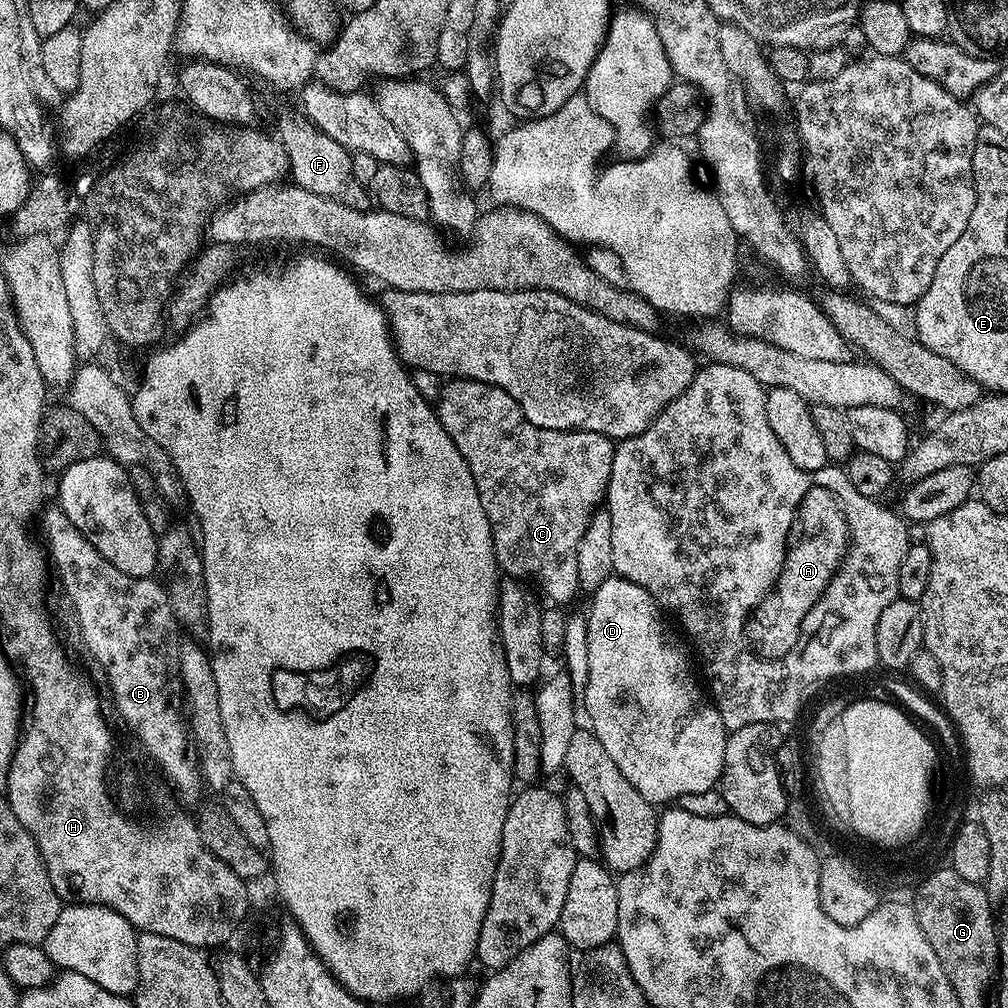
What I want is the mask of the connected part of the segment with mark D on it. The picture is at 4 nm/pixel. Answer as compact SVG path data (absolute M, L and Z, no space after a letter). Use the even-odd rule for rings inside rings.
M615 574L606 582L602 582L602 586L598 586L596 592L591 593L590 600L592 600L592 605L586 609L588 617L586 647L590 654L590 674L587 686L582 689L582 708L584 704L585 710L588 711L590 722L588 724L592 733L596 735L599 742L602 742L603 749L610 754L611 761L618 766L623 778L626 778L627 782L630 782L631 786L638 790L642 798L648 800L653 806L668 806L673 802L679 802L682 794L702 794L706 790L716 788L720 783L722 766L726 758L726 742L729 731L725 728L715 704L705 695L702 688L702 693L700 693L700 688L696 685L695 678L692 677L692 664L688 661L687 654L680 649L679 642L668 633L661 609L650 598L650 594L646 594L646 590L642 590L642 586L634 586L634 582L623 580L621 576Z

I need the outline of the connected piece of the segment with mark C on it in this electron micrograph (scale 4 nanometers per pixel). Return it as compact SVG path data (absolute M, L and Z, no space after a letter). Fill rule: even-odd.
M449 379L441 387L434 407L446 434L450 434L454 446L458 446L458 454L462 454L466 466L470 466L478 498L482 498L482 510L486 510L490 522L497 569L505 577L531 582L545 601L568 606L576 592L581 591L578 542L582 542L593 512L605 503L608 495L610 466L616 453L614 441L593 432L536 428L506 390L473 380Z

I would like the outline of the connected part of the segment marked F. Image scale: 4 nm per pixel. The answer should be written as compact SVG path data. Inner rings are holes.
M295 111L293 112L282 113L277 118L276 129L274 129L276 139L284 145L288 155L291 183L319 196L343 197L343 192L347 190L352 180L352 156L348 149L319 132L307 120L301 118Z

